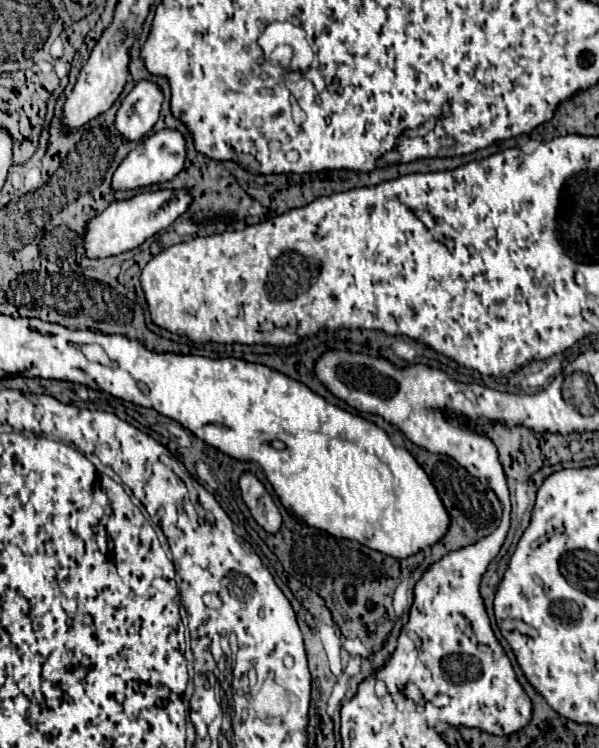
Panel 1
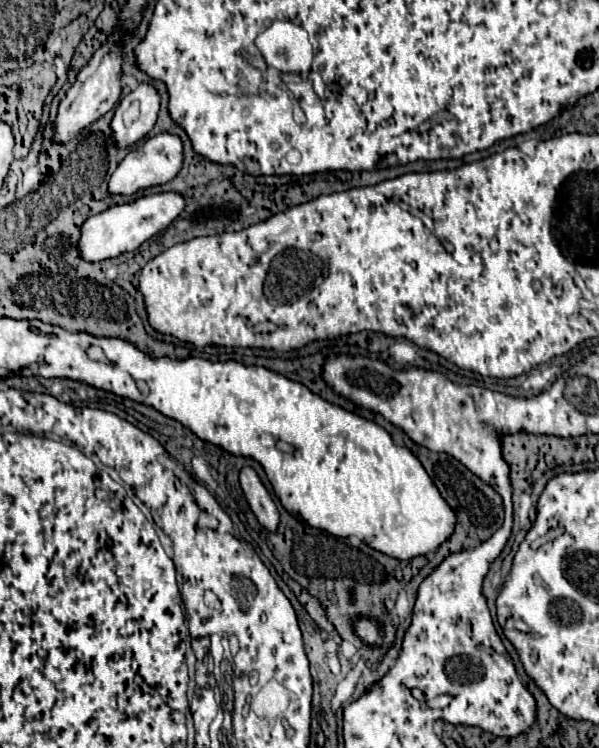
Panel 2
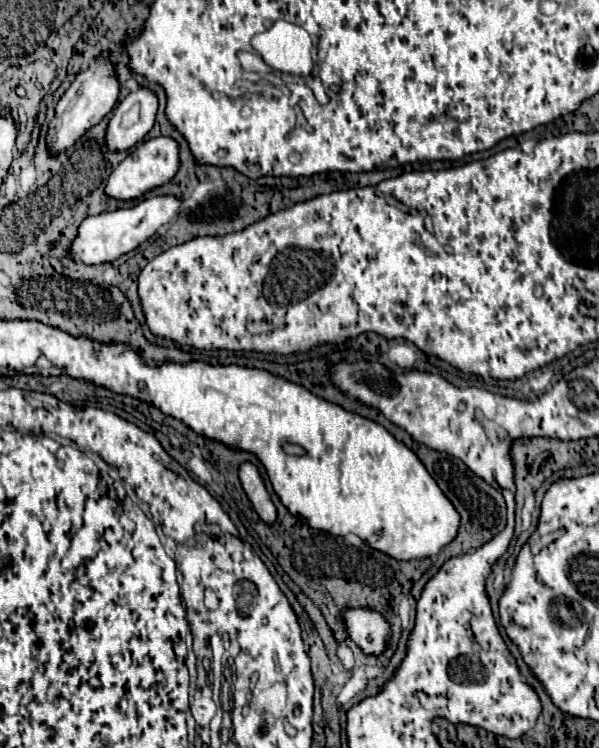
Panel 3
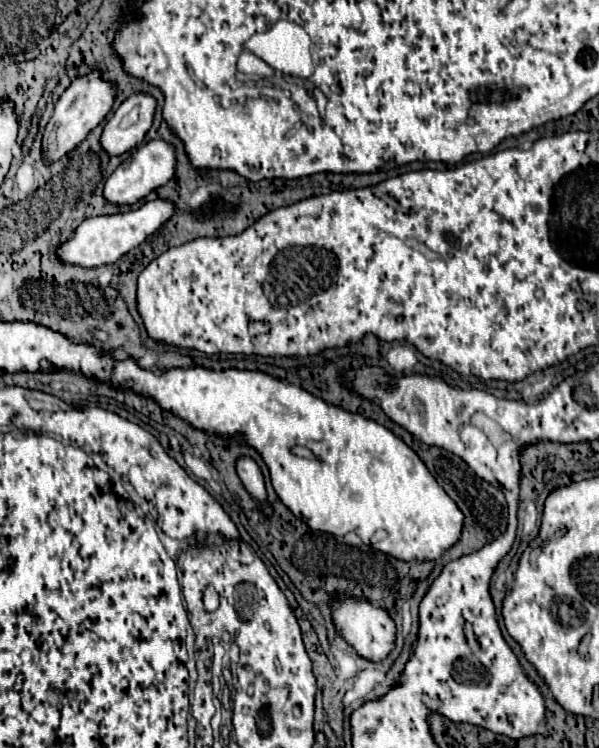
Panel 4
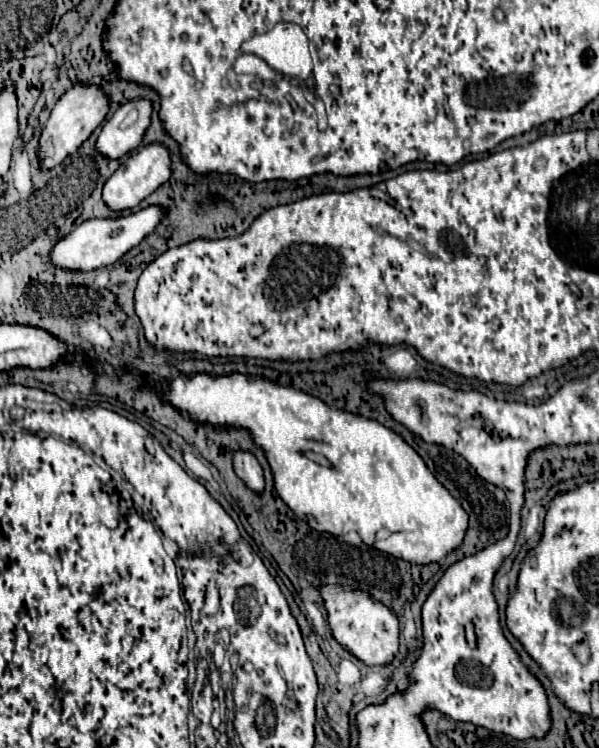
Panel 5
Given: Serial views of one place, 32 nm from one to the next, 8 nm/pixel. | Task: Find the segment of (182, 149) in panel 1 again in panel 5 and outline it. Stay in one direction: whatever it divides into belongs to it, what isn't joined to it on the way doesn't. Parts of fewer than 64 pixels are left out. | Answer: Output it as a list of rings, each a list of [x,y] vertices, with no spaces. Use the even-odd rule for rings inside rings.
[[[150,144],[140,152],[134,152],[124,164],[120,164],[120,168],[104,184],[102,200],[114,212],[130,210],[138,206],[146,196],[150,196],[168,178],[170,178],[170,152],[160,144]]]

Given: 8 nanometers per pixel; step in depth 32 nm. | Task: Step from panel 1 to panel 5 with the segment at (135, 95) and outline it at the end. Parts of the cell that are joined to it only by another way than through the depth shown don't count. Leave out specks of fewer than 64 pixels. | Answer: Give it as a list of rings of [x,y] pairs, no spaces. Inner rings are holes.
[[[134,100],[120,106],[96,138],[98,154],[108,160],[120,160],[136,150],[150,126],[150,112],[152,104],[148,100]]]

